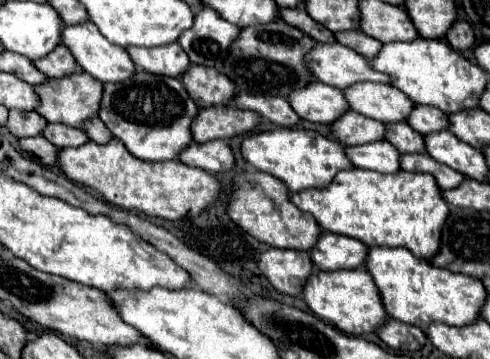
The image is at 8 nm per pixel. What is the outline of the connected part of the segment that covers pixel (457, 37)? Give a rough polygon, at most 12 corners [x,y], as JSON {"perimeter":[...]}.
{"perimeter":[[456,20],[446,40],[454,50],[474,46],[474,30],[466,20]]}

